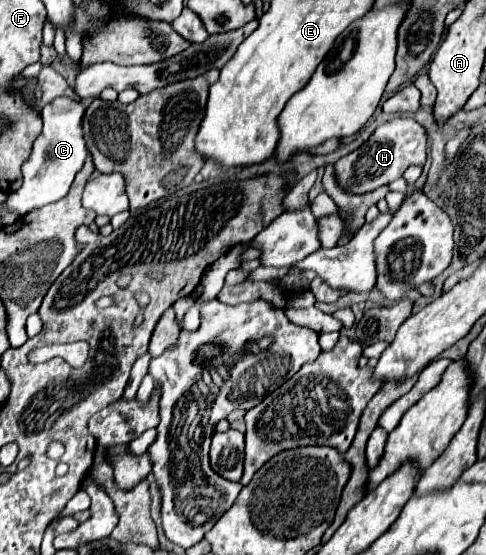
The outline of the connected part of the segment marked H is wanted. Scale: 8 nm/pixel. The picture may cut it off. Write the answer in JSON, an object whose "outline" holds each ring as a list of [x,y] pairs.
{"outline":[[[396,117],[380,125],[362,147],[336,161],[334,165],[336,181],[344,191],[350,191],[354,195],[374,191],[380,185],[388,185],[400,179],[410,165],[422,167],[426,163],[426,147],[428,147],[426,129],[412,117]]]}

